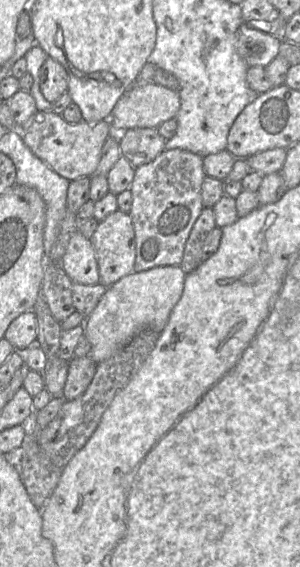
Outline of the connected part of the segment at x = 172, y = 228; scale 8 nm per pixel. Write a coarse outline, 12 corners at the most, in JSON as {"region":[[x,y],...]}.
{"region":[[200,155],[135,169],[134,273],[180,266],[201,214]]}

